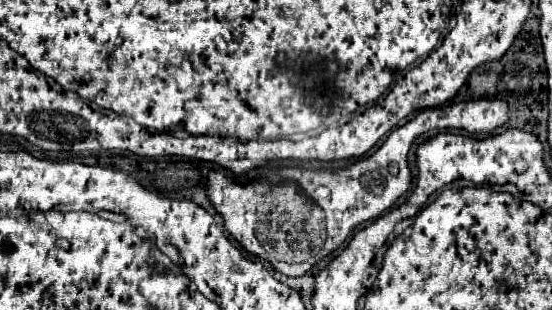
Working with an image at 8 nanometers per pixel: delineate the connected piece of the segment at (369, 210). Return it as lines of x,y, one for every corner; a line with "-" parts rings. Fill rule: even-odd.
480,99
480,101
468,101
468,103
452,103
452,105
442,105
442,107
434,107
434,109
424,109
424,111
420,111
412,121
408,121
406,125
402,125
402,127
398,127
398,129
394,129
390,135
388,135
388,139
384,141
384,145
374,153
374,155
370,155
368,159
364,159
364,161
358,161
358,163
354,163
352,167
348,167
348,169
340,169
340,171
312,171
312,169
298,169
298,167
284,167
284,169
274,169
274,181
278,181
276,185
272,185
270,181
272,179
266,179
266,181
258,181
258,183
246,183
246,185
242,185
242,183
236,183
236,181
232,181
230,177
226,177
226,173
224,171
212,171
210,175
208,175
208,199
210,199
210,203
214,205
214,209
216,209
216,213
224,219
224,227
226,227
226,231
228,233
232,233
232,237
248,251
248,253
252,253
252,255
256,255
258,259
264,259
264,261
268,261
272,267
274,267
274,271
278,271
278,273
282,273
282,275
288,275
288,277
300,277
300,275
306,275
306,273
310,273
312,271
312,267
316,265
316,263
320,263
324,257
328,257
332,251
336,251
344,241
346,241
346,237
350,235
350,231
354,229
354,227
358,227
360,223
366,223
366,221
372,221
372,219
376,219
376,217
380,217
386,209
390,209
408,189
410,189
410,185
412,185
412,171
410,171
410,165
408,165
408,151
410,151
410,147
412,147
412,143
416,141
416,137
420,137
422,133
426,133
426,131
432,131
432,129
464,129
464,131
468,131
468,133
490,133
490,131
494,131
496,127
500,127
500,125
504,125
508,121
508,103
506,101
502,101
502,99

